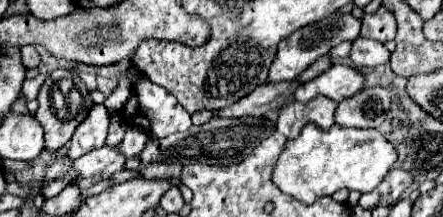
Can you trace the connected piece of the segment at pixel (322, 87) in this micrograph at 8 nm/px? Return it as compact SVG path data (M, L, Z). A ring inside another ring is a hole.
M331 65L319 77L307 83L301 83L293 93L293 99L299 103L309 103L317 95L323 95L327 99L333 99L335 103L341 103L343 99L359 93L363 85L365 85L365 79L355 69L345 65Z

